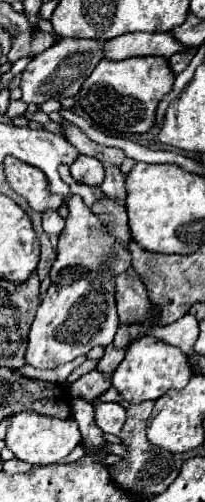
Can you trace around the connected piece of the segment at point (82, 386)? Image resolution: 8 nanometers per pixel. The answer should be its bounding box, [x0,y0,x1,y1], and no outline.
[69,370,111,402]

